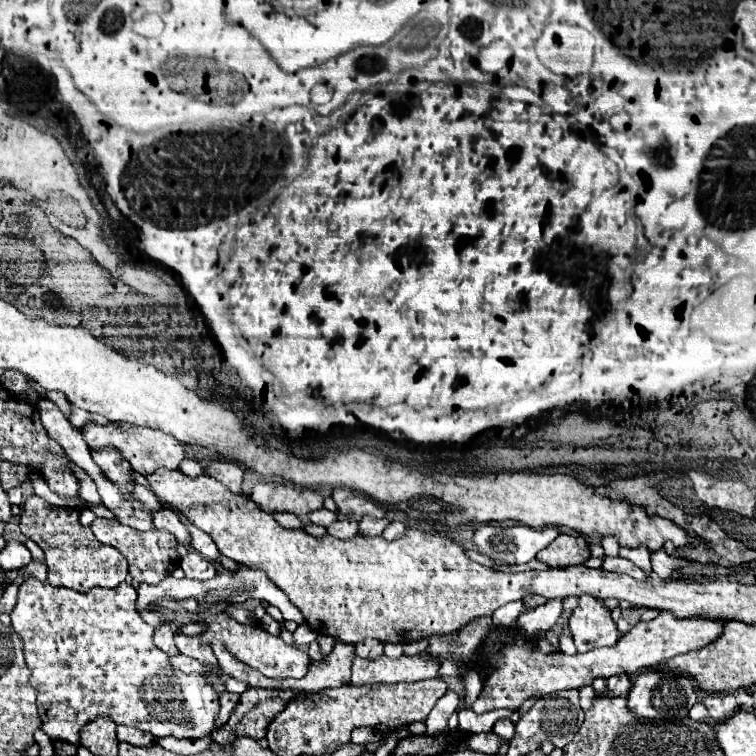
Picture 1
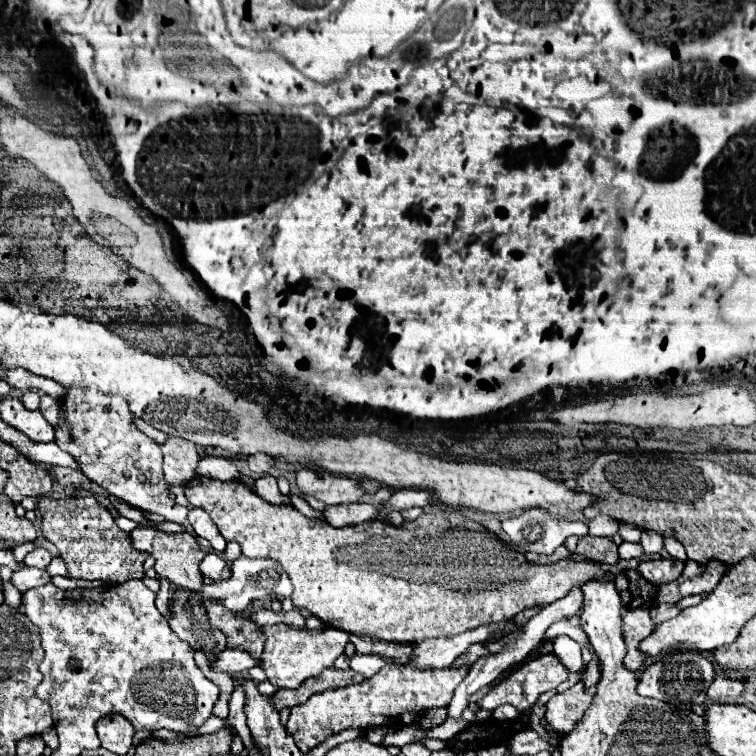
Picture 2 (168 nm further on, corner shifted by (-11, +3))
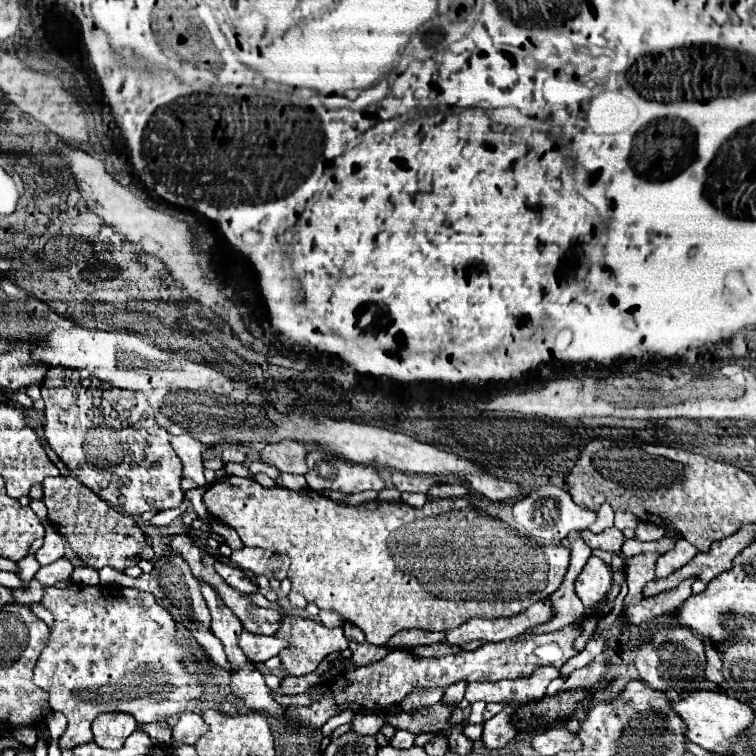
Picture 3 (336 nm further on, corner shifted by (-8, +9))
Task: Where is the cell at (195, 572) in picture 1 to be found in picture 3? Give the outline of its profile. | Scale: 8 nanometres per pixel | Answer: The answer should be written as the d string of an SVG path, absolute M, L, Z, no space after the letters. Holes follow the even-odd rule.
M217 561L215 569L233 589L237 589L241 593L257 593L259 591L259 585L253 579L249 579L243 571L239 571L237 567L231 567L231 565L225 565L225 563Z

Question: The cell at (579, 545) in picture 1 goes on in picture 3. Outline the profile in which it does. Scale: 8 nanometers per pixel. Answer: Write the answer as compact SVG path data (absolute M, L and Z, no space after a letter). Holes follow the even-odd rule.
M609 527L599 535L593 535L591 531L583 531L581 533L583 539L589 543L589 547L593 549L603 549L603 551L619 551L621 545L625 543L625 535L623 531L619 531L617 527Z

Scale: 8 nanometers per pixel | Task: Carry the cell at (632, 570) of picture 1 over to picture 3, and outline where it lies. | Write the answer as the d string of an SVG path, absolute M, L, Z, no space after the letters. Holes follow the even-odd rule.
M679 539L671 551L663 553L657 561L657 577L669 577L673 571L681 569L685 563L689 563L697 555L697 547L687 543L685 539Z

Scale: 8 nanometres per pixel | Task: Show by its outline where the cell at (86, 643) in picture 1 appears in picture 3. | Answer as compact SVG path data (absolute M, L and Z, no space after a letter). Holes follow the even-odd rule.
M71 583L65 589L47 587L43 607L53 613L55 625L51 629L49 645L35 665L35 685L49 693L51 709L61 711L69 721L67 731L59 741L59 747L63 751L93 741L91 723L101 713L123 711L131 713L139 725L155 723L185 711L187 703L195 701L201 695L203 687L197 683L197 677L185 671L187 661L181 655L183 643L177 637L175 621L171 619L167 609L157 605L151 593L123 587L91 587Z

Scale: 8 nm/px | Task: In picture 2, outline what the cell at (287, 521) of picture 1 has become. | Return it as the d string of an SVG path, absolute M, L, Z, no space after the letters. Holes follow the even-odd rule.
M266 475L266 477L260 477L254 481L254 491L268 503L272 505L290 505L290 497L288 495L282 495L278 485L276 485L276 479Z

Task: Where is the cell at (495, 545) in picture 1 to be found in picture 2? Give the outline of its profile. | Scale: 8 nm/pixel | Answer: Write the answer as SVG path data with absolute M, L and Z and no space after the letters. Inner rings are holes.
M530 509L520 517L502 521L502 529L516 549L538 555L550 555L570 535L588 533L588 525L582 519L548 517L540 509Z

